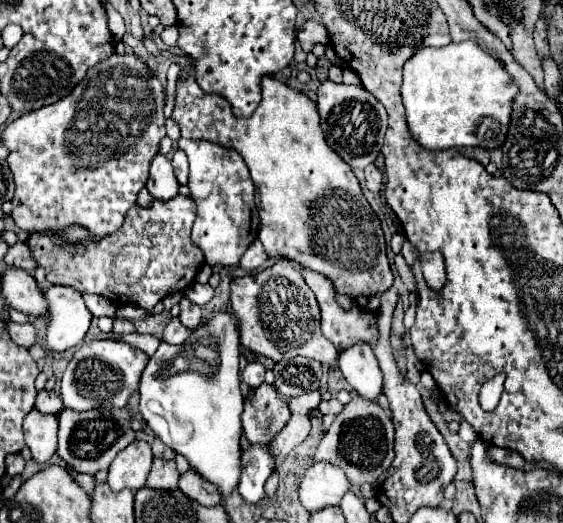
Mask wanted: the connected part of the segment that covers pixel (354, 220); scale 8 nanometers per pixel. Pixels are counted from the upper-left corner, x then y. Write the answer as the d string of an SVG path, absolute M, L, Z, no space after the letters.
M190 63L188 77L176 79L176 99L172 117L182 137L186 139L206 139L230 149L236 149L244 163L250 169L250 177L256 187L256 205L260 211L260 233L258 239L262 241L266 255L270 259L284 257L290 259L306 269L312 269L324 277L328 277L338 293L352 297L362 309L376 311L380 305L380 295L392 287L392 271L386 257L386 243L384 233L380 227L380 219L368 205L358 185L356 175L352 169L336 157L336 153L324 141L324 133L318 121L318 109L312 99L304 93L288 87L286 83L278 81L272 75L264 75L260 81L262 101L258 109L248 119L236 119L228 101L222 101L218 95L206 95L194 77L196 63Z

